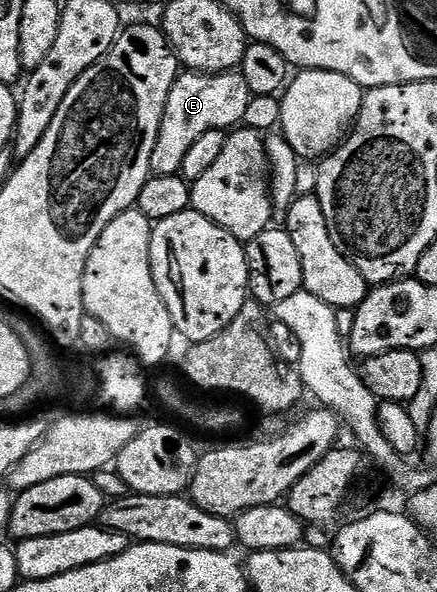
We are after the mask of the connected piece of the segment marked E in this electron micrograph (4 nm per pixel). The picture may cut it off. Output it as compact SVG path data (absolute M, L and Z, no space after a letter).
M240 72L178 73L175 84L167 96L167 108L163 108L159 140L155 140L155 149L151 151L152 173L163 177L180 175L187 151L191 149L191 144L195 144L195 140L199 140L199 136L203 136L203 132L218 128L237 128L244 123L250 97L247 80L243 80Z

